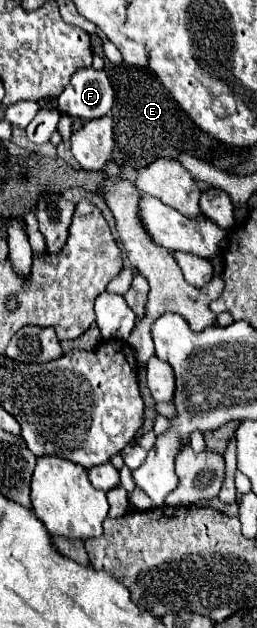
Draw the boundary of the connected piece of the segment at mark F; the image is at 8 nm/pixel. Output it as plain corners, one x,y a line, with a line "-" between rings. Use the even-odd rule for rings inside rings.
93,67
73,73
71,83
57,97
59,113
79,117
83,121
105,117
115,101
115,93
109,85
105,71

